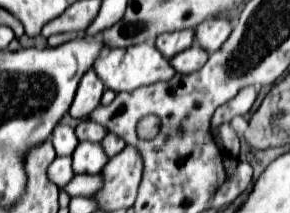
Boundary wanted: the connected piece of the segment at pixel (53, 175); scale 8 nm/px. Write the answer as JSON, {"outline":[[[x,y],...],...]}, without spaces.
{"outline":[[[57,156],[53,160],[53,164],[49,166],[47,174],[49,174],[49,180],[53,184],[57,184],[59,188],[67,186],[67,182],[71,182],[71,178],[75,176],[75,172],[71,168],[71,156]]]}

